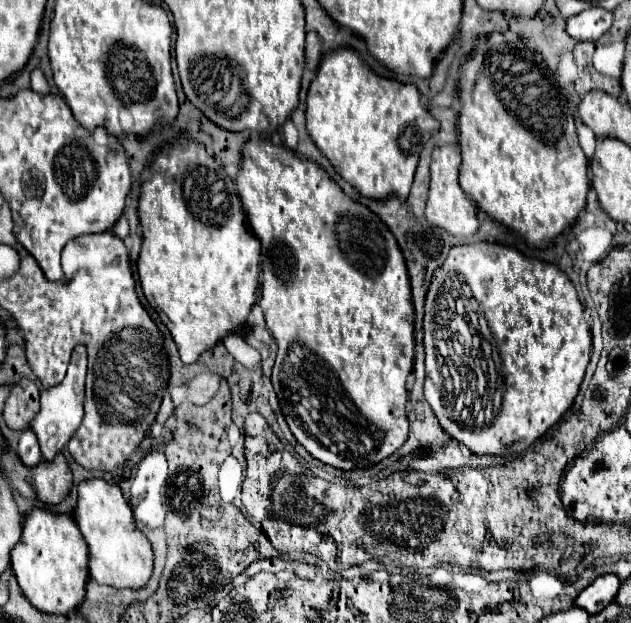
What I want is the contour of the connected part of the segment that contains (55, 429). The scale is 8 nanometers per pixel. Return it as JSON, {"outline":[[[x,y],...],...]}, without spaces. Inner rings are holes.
{"outline":[[[78,346],[72,354],[72,362],[68,366],[66,378],[62,380],[62,384],[54,386],[54,388],[46,388],[40,392],[40,410],[38,414],[30,420],[30,430],[36,432],[38,442],[42,444],[42,454],[44,460],[52,460],[70,440],[70,436],[76,432],[76,428],[80,426],[80,420],[84,416],[82,412],[82,400],[84,400],[84,378],[86,378],[86,348]]]}

